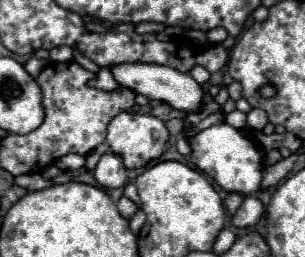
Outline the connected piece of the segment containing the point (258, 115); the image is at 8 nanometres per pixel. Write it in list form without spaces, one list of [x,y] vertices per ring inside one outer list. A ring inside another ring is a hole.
[[[253,108],[253,110],[247,114],[247,124],[249,124],[249,128],[253,128],[253,130],[263,130],[265,124],[267,124],[267,114],[265,114],[263,110],[259,110],[259,108]]]

